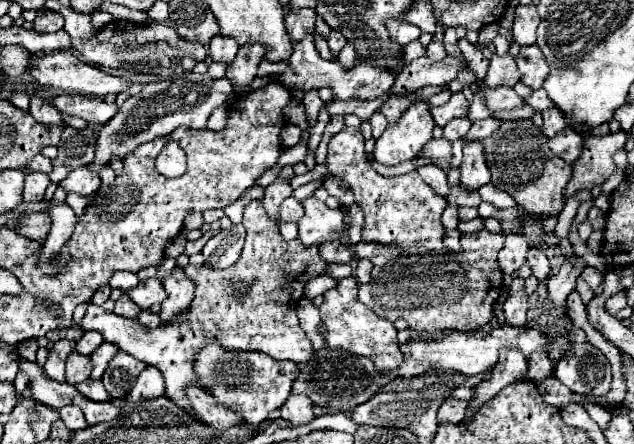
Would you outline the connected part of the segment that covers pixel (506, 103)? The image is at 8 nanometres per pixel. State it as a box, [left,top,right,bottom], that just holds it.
[484,87,526,113]

